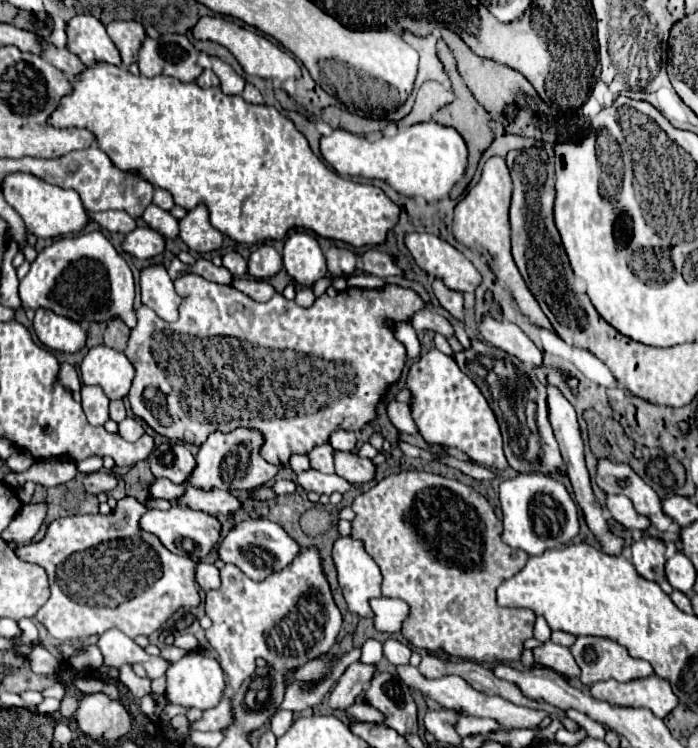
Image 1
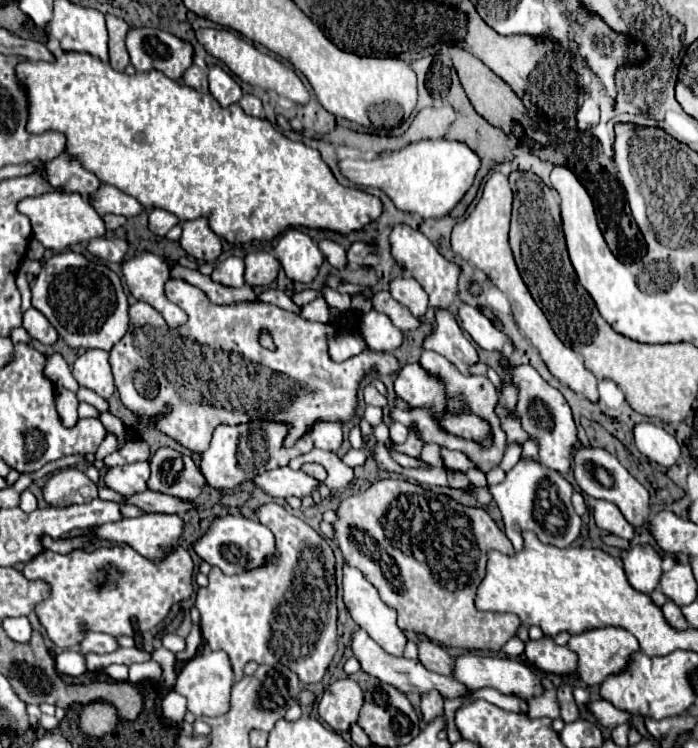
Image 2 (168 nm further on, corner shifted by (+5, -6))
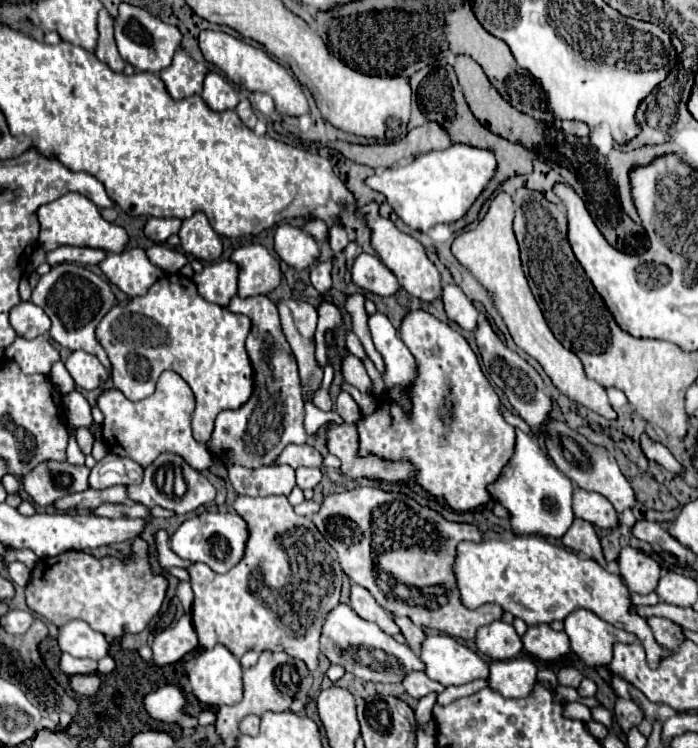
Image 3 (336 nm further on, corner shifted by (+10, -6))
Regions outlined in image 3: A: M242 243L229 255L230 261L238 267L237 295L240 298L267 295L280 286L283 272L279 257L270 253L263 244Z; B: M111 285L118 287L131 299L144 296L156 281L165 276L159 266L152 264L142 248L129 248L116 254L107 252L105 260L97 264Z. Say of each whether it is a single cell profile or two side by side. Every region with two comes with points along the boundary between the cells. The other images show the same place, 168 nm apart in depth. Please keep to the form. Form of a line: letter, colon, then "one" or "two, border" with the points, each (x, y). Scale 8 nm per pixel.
A: one
B: one

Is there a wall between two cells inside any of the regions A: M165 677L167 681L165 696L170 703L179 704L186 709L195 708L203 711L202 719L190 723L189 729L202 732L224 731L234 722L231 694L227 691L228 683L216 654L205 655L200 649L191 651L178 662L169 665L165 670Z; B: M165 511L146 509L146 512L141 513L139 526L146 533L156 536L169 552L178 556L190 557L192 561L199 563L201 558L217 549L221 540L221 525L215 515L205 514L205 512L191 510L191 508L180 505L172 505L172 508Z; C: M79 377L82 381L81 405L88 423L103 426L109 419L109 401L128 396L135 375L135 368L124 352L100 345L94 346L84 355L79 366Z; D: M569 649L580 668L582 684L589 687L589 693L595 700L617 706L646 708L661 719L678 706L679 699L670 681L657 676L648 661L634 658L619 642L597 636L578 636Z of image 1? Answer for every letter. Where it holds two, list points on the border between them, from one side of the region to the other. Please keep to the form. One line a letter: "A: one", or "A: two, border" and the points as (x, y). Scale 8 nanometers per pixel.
A: two, border (227, 691), (214, 707), (203, 711)
B: one
C: two, border (82, 384), (96, 385), (109, 400)
D: two, border (653, 673), (645, 677), (622, 682), (610, 678), (588, 686)

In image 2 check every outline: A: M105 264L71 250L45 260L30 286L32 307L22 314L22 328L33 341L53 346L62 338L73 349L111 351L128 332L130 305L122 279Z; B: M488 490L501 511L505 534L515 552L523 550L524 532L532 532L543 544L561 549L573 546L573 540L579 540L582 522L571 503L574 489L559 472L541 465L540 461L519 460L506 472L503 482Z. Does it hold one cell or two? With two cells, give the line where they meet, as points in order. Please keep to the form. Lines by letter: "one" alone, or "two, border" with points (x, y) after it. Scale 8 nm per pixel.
A: two, border (32, 307), (56, 329), (60, 337)
B: one

